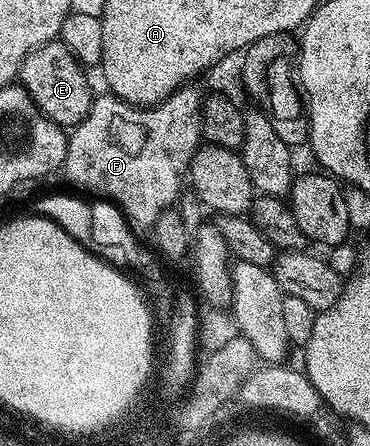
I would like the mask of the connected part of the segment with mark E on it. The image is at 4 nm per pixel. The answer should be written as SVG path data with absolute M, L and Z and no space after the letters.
M54 40L26 56L21 65L19 82L41 113L62 128L72 128L85 119L95 97L95 90L89 87L89 78L85 74L88 74L86 67L78 62L64 42Z

